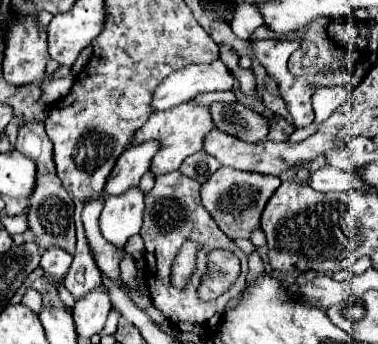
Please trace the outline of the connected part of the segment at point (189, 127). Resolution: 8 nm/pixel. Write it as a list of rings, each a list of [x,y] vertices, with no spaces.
[[[188,101],[188,103],[182,103],[174,109],[170,109],[170,111],[152,113],[150,119],[140,127],[140,131],[134,133],[130,145],[140,145],[140,143],[150,141],[150,139],[160,143],[160,149],[152,157],[152,165],[150,165],[150,171],[156,177],[156,175],[166,175],[166,173],[176,171],[188,155],[200,151],[202,143],[204,143],[204,137],[212,129],[214,129],[214,123],[212,123],[212,117],[208,113],[208,107],[200,107],[192,101]]]

